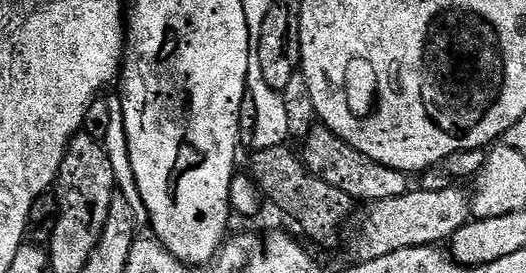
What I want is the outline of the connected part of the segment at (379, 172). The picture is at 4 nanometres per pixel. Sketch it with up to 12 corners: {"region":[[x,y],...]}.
{"region":[[320,123],[300,145],[308,172],[369,205],[410,190]]}

